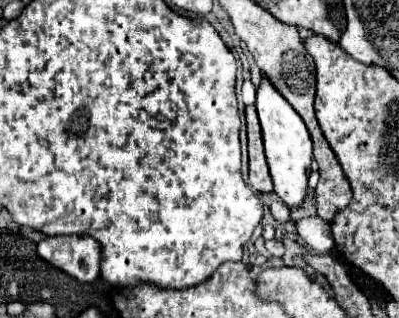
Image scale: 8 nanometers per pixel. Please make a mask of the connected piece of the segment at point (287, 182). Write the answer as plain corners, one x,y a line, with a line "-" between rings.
262,77
258,95
256,95
256,109
262,125
262,137
264,137
264,151
266,161
270,167
270,177
274,183
274,193
292,209
300,207
308,193
308,169
312,163
312,139
308,135
308,129
304,121
296,115
296,111
286,103
286,99
268,83
266,77

